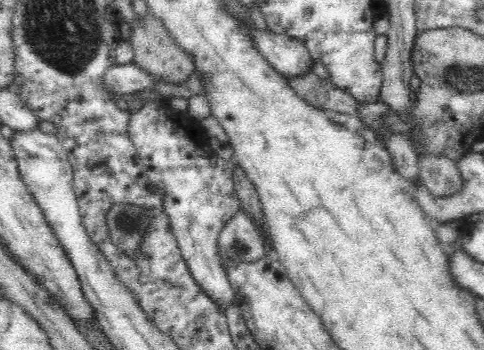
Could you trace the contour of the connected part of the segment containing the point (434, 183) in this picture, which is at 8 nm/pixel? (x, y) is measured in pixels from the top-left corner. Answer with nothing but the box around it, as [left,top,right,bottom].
[417,153,464,196]

